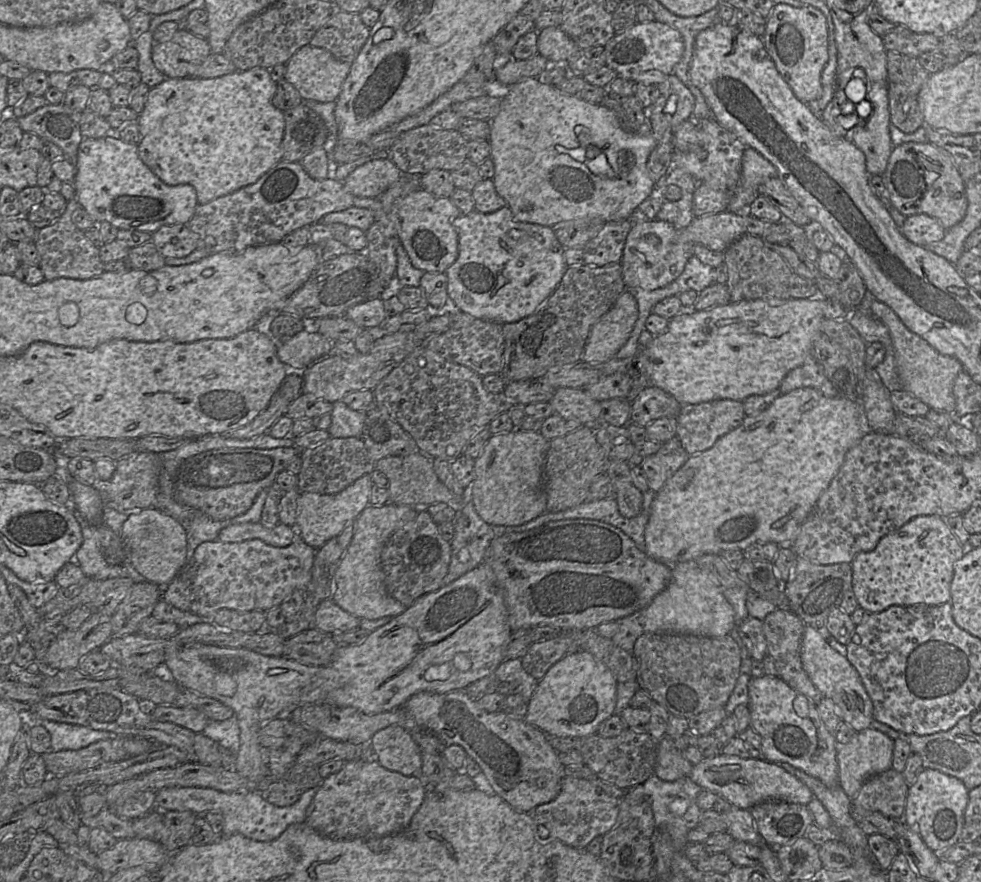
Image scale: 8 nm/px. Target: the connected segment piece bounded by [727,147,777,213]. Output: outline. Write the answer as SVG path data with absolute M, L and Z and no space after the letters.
M747 147L742 156L741 176L738 184L731 190L727 211L745 213L759 196L759 186L774 177L777 177L775 166L758 151Z

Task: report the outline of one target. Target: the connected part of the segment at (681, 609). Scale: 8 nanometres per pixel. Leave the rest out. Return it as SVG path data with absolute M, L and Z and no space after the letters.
M694 560L673 563L671 579L646 607L643 625L645 633L680 633L719 638L728 635L734 626L734 609L723 594L723 588L713 576L700 568Z

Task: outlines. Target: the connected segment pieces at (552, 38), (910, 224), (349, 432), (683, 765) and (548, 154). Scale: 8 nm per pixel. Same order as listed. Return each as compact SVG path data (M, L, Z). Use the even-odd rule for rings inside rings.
M548 27L538 31L538 54L549 62L567 60L580 48L560 27Z
M926 214L906 216L901 233L912 243L925 247L942 240L947 230L941 223Z
M333 402L331 425L328 432L333 438L361 438L366 411L350 409L344 402Z
M665 737L657 743L657 759L654 775L663 781L676 781L689 777L693 764L688 761L671 742L670 737Z
M536 77L522 79L510 87L509 93L502 99L499 113L491 120L491 132L488 140L490 157L494 163L495 189L506 200L515 220L519 222L553 227L559 222L580 218L599 217L605 222L629 219L633 211L651 194L655 186L647 170L648 158L656 146L656 139L650 128L637 133L627 132L620 126L616 116L608 108L566 94L555 86L539 82Z

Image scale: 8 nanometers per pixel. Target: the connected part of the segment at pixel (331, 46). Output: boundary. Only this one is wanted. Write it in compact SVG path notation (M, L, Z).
M337 10L315 33L309 45L324 48L336 59L352 63L370 34L359 13Z

